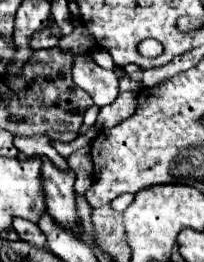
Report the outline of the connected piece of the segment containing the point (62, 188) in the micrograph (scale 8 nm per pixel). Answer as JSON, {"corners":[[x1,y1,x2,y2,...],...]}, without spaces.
{"corners":[[48,157,40,159,42,159,40,183,46,199,46,209,56,223,68,225,68,229,76,233,76,205,72,205,72,189,76,177,60,173,60,169,56,169,52,161,48,161]]}

